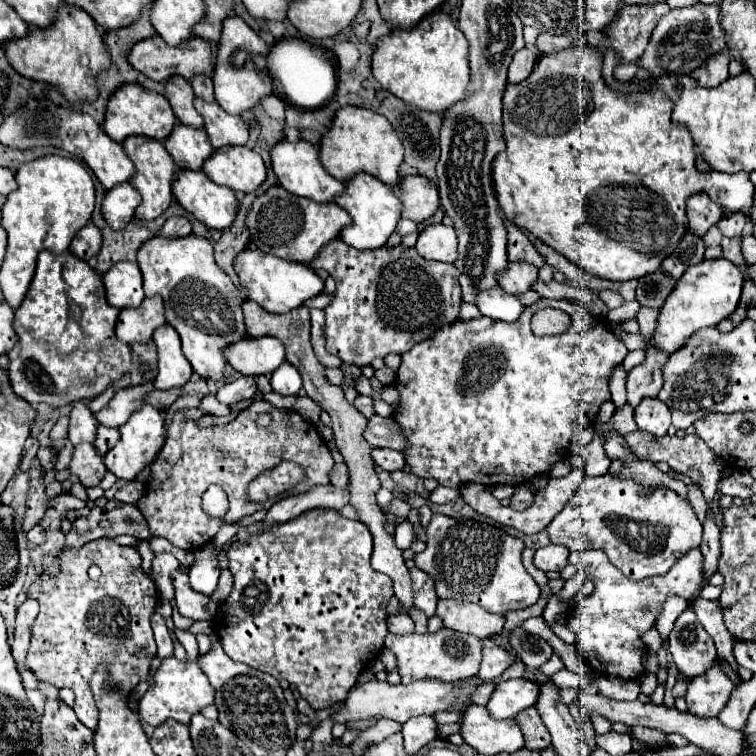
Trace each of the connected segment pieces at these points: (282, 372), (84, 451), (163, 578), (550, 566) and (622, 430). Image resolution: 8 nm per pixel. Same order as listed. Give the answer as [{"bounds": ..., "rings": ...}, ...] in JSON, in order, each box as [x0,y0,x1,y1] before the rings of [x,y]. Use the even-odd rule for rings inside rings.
[{"bounds":[270,364,302,396],"rings":[[[282,364],[282,368],[278,368],[278,372],[272,372],[270,378],[272,390],[282,394],[282,396],[290,396],[290,394],[298,394],[298,390],[302,388],[302,378],[298,374],[298,370],[292,364]]]},{"bounds":[68,442,106,486],"rings":[[[86,442],[74,448],[68,470],[70,474],[76,474],[80,478],[82,486],[98,486],[106,474],[102,454],[92,444],[86,444]]]},{"bounds":[152,554,180,600],"rings":[[[158,554],[152,560],[152,580],[158,588],[160,598],[172,600],[174,598],[174,586],[172,586],[172,572],[180,568],[180,562],[172,554]]]},{"bounds":[534,544,570,572],"rings":[[[548,544],[548,546],[536,550],[536,554],[534,554],[534,566],[538,570],[542,570],[542,572],[550,572],[550,570],[560,572],[568,564],[568,554],[570,552],[566,548]]]},{"bounds":[612,404,636,434],"rings":[[[624,404],[622,410],[618,408],[618,412],[612,418],[612,426],[618,434],[628,434],[632,430],[636,430],[636,422],[634,422],[634,408],[630,408],[630,404]]]}]

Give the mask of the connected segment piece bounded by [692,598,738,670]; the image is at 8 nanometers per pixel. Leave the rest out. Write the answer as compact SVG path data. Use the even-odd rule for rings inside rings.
M696 598L692 602L692 606L694 606L694 612L696 612L698 620L702 622L704 630L714 638L716 648L718 648L718 656L722 660L726 660L736 670L738 664L734 664L734 656L730 656L730 640L732 640L732 634L726 630L724 622L722 622L722 612L720 612L718 600Z

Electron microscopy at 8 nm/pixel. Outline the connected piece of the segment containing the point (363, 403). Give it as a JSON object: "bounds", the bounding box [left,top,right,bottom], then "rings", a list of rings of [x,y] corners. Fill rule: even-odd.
{"bounds":[354,396,376,418],"rings":[[[358,396],[354,406],[366,416],[366,418],[372,418],[376,412],[374,412],[374,400],[370,396]]]}

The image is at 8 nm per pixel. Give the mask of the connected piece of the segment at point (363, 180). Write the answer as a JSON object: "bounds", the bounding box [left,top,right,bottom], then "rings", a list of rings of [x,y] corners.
{"bounds":[334,176,402,250],"rings":[[[354,176],[354,180],[346,184],[342,196],[338,196],[338,200],[334,202],[352,216],[352,224],[346,226],[346,230],[342,230],[340,238],[356,250],[382,248],[388,242],[388,238],[394,234],[396,224],[402,216],[400,198],[394,194],[392,188],[386,188],[386,184],[382,184],[380,180],[374,180],[372,176]]]}

